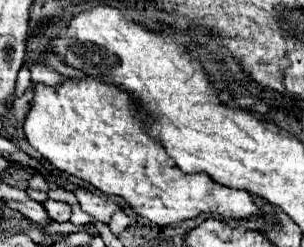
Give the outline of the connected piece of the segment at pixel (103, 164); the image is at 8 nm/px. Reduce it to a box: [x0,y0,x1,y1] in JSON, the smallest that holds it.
[24,79,264,227]

